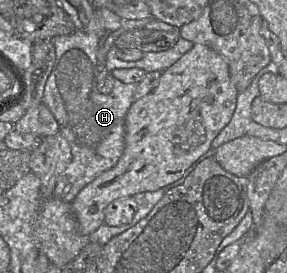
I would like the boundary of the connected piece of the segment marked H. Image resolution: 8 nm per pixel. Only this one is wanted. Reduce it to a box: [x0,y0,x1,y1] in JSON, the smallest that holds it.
[42,31,138,203]

